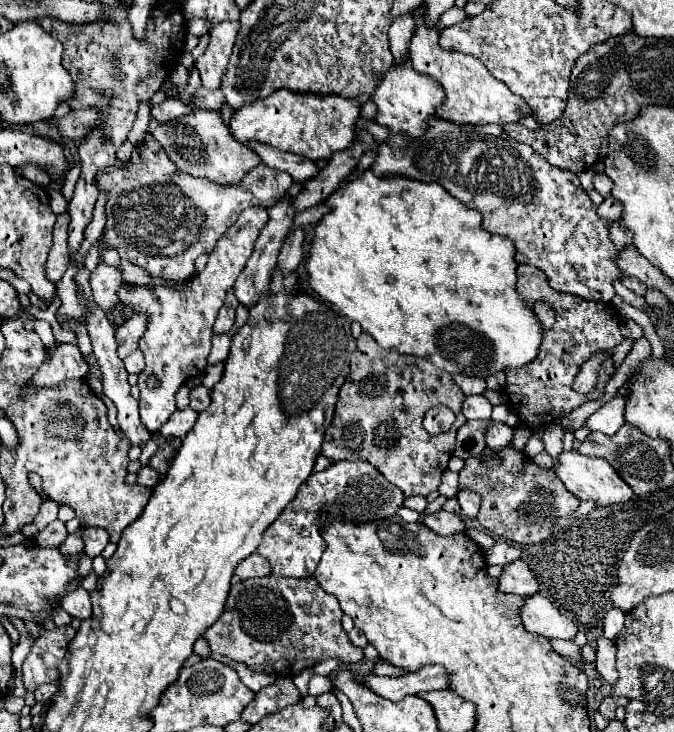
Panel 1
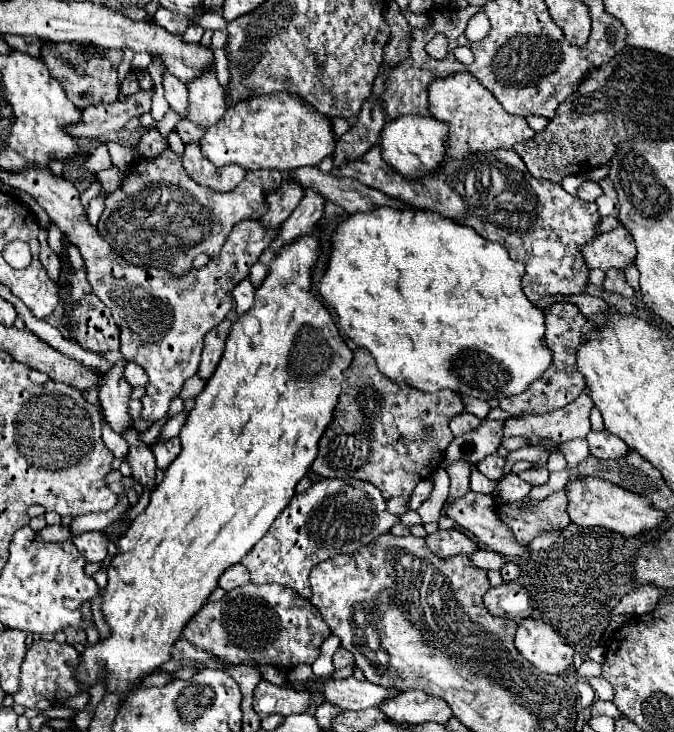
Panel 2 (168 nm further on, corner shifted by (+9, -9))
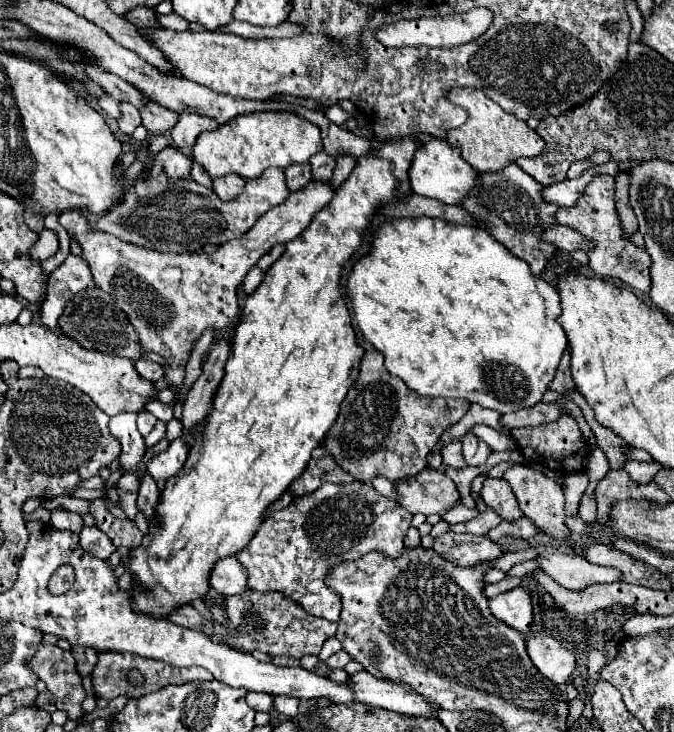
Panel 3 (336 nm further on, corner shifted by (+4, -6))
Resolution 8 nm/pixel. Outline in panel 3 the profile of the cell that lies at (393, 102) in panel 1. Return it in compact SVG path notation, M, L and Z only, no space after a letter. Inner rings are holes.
M442 137L424 139L418 143L412 165L408 169L408 177L414 193L438 199L448 205L458 205L468 195L468 191L476 185L476 171L460 157L460 151L452 149L448 141Z

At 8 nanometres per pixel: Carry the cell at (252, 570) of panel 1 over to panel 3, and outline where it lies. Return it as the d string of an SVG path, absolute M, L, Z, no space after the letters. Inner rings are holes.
M226 557L216 563L210 575L210 585L222 595L240 595L246 591L248 575L236 557Z

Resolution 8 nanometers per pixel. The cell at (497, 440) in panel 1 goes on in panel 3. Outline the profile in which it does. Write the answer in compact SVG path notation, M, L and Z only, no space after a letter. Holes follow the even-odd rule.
M488 477L488 481L484 481L484 487L480 493L482 493L484 503L490 505L492 509L496 509L502 515L502 519L522 517L516 495L512 493L512 487L508 485L508 481L504 481L500 477L496 477L496 479Z

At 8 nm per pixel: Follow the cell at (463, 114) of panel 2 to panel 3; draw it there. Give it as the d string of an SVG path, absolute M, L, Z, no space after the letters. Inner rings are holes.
M456 87L456 89L448 89L446 97L450 103L466 109L468 113L466 123L458 129L452 129L446 139L452 147L460 149L462 159L468 161L476 171L500 171L510 161L516 161L518 157L524 155L534 157L544 149L542 137L534 129L530 129L526 121L520 121L504 113L504 109L500 109L500 105L496 105L496 101L492 101L484 91Z

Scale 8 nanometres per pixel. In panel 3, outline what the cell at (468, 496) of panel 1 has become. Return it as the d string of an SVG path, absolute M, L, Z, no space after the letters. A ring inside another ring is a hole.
M454 441L450 445L446 445L442 449L442 459L444 463L448 463L450 467L468 467L468 463L464 461L462 457L462 443L460 441Z

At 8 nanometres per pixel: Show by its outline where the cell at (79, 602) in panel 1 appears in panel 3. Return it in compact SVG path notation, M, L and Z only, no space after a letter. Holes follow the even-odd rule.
M72 647L72 653L74 653L74 657L76 657L80 675L82 675L82 677L84 677L84 675L90 675L92 669L94 669L94 665L96 665L98 653L92 651L92 649L76 649L76 647Z

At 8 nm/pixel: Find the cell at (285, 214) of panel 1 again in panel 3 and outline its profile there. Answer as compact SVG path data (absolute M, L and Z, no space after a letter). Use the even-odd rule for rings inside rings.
M300 163L300 165L290 165L284 169L286 173L286 185L290 191L300 191L304 185L310 181L310 163Z

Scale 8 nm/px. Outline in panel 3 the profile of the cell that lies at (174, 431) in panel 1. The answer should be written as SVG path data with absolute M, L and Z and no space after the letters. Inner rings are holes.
M174 439L162 455L156 455L148 461L146 469L148 469L148 473L152 473L152 477L156 481L158 479L168 479L182 469L182 465L186 461L186 455L188 455L186 445L180 439Z

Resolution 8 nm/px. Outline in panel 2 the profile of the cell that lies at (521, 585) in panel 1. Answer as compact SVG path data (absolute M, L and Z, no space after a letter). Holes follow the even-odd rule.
M509 582L509 584L501 584L497 588L491 588L483 596L483 602L485 602L485 608L493 616L511 618L515 622L529 618L533 612L527 590L523 586L519 586L517 582Z

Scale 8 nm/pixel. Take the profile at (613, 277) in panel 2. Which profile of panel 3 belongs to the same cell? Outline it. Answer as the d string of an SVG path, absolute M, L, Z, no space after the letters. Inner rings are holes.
M596 175L594 181L586 187L584 195L578 199L578 203L570 209L560 209L556 219L560 221L560 225L568 225L568 227L572 227L572 229L576 229L596 241L594 253L591 250L587 255L589 267L598 277L620 279L638 291L650 289L650 275L648 275L650 256L632 241L622 239L622 233L620 233L620 221L616 217L616 201L614 201L614 177Z

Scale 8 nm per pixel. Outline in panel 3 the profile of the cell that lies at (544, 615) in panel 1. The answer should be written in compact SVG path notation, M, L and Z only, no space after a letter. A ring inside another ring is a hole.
M538 633L538 635L532 635L526 639L526 647L528 647L528 655L530 655L532 663L552 683L560 685L560 683L572 681L576 657L558 639L550 637L546 633Z

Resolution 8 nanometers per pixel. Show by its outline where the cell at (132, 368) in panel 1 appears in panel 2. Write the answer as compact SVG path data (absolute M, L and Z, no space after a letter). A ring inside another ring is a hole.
M129 362L127 366L125 366L125 378L127 378L127 382L135 388L135 386L145 386L147 382L149 382L149 378L147 378L147 374L145 374L145 370L139 366L139 364L135 364L135 362Z

